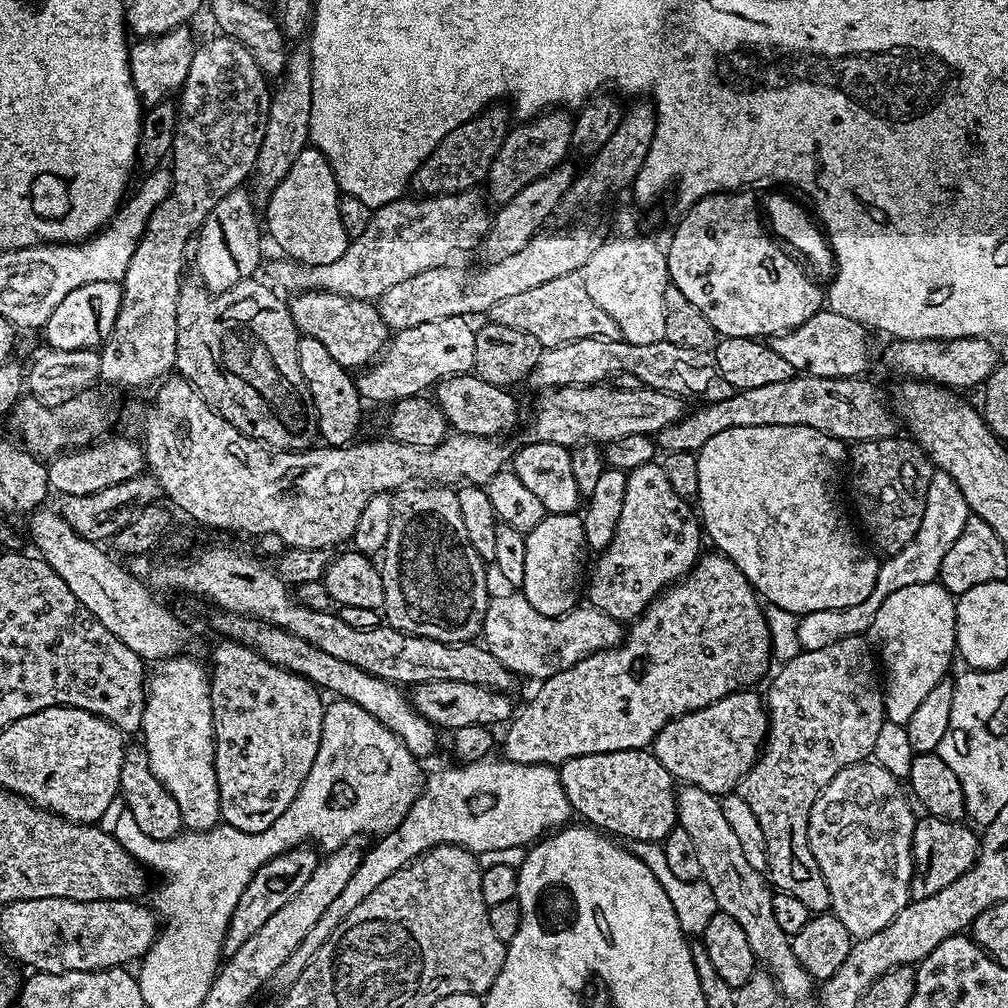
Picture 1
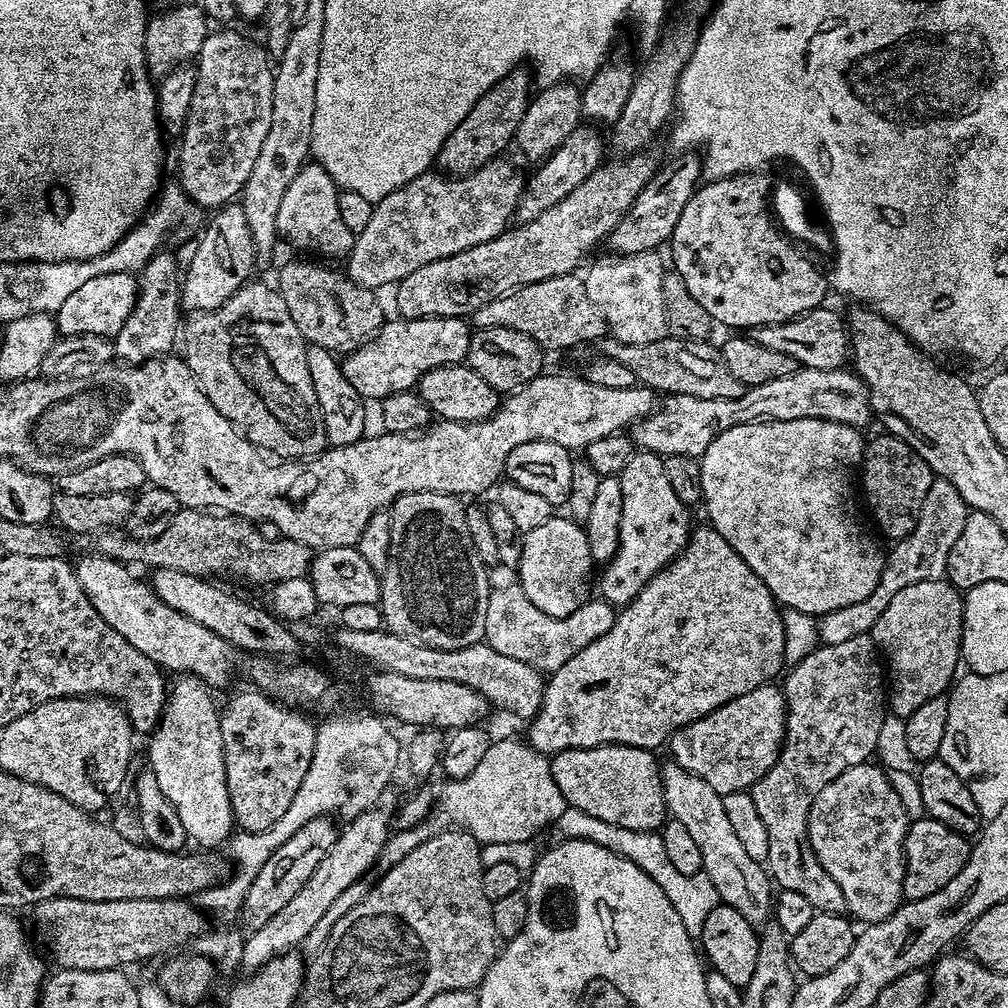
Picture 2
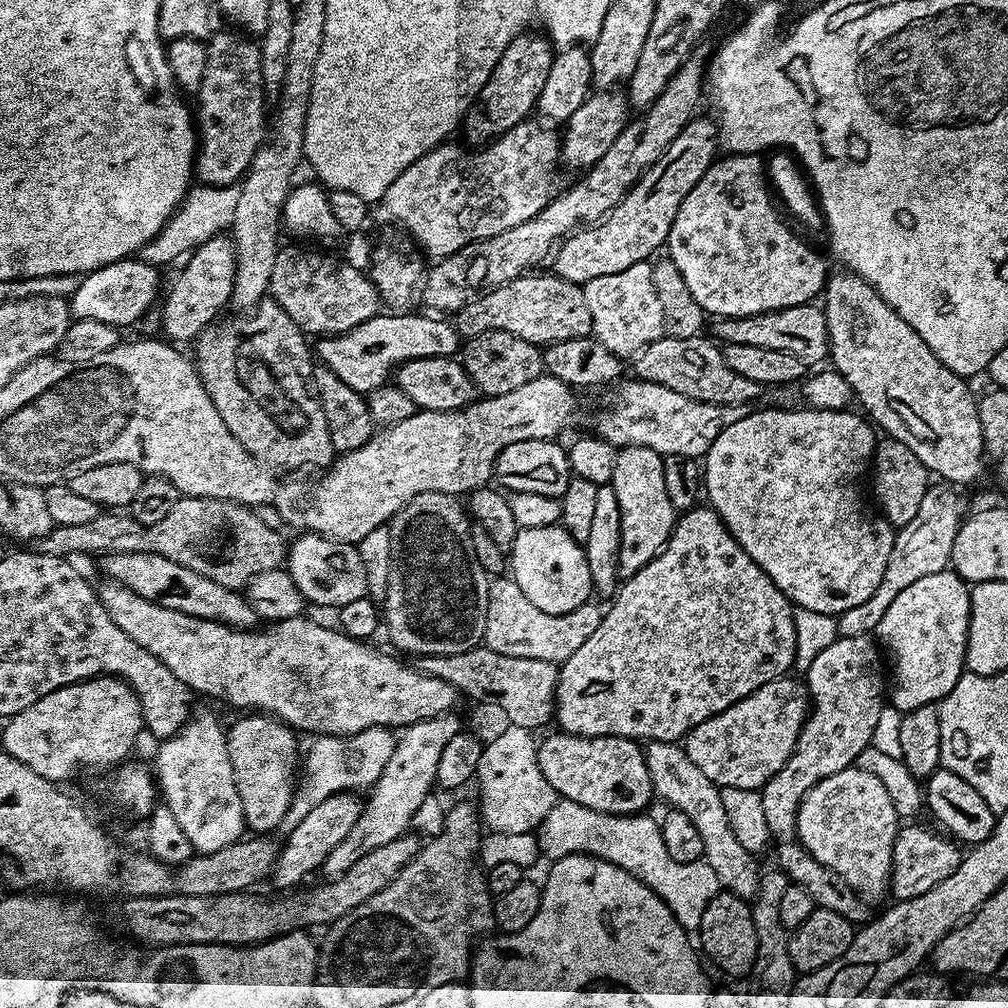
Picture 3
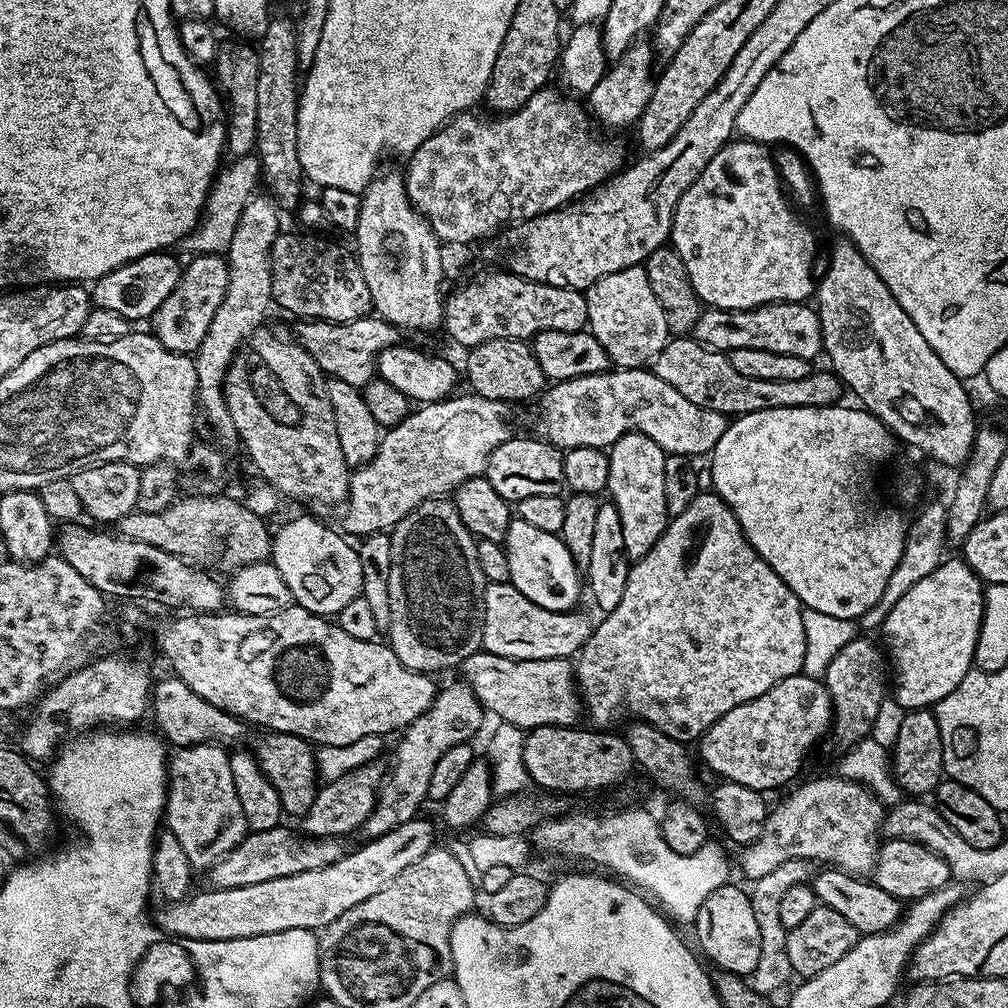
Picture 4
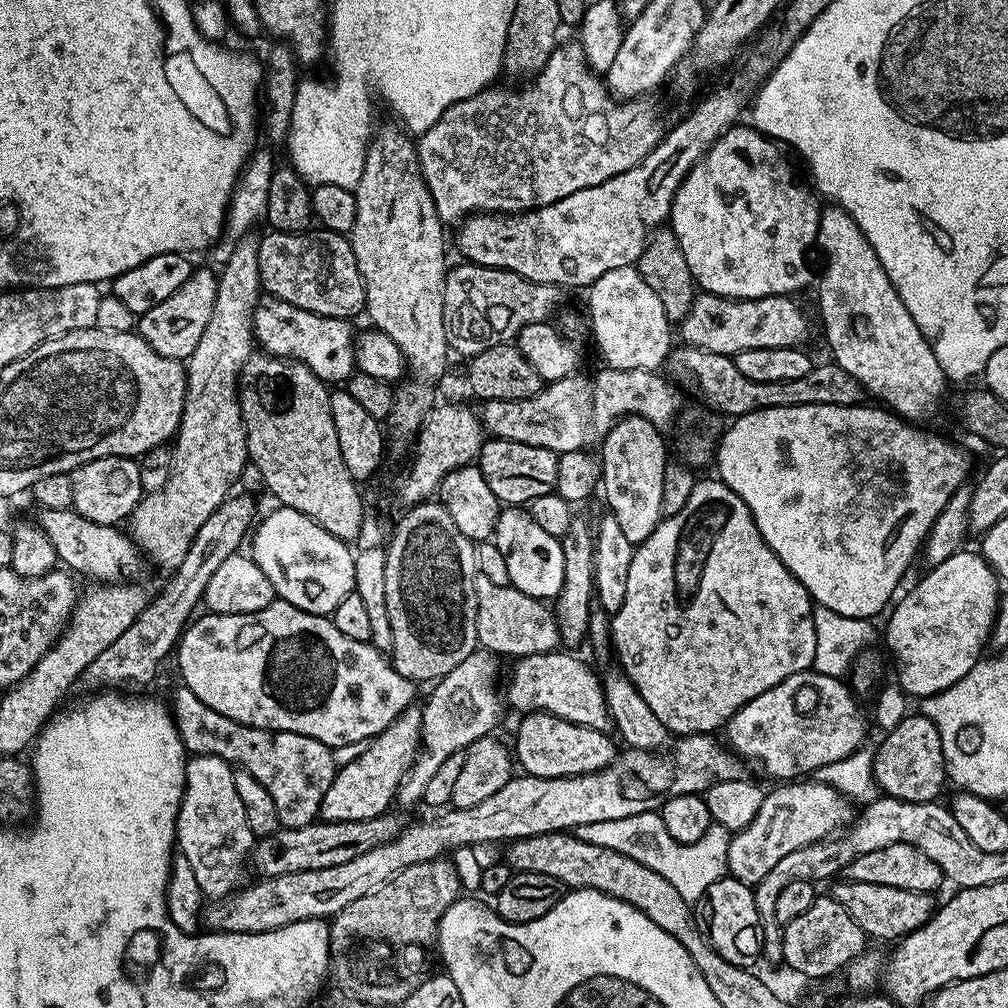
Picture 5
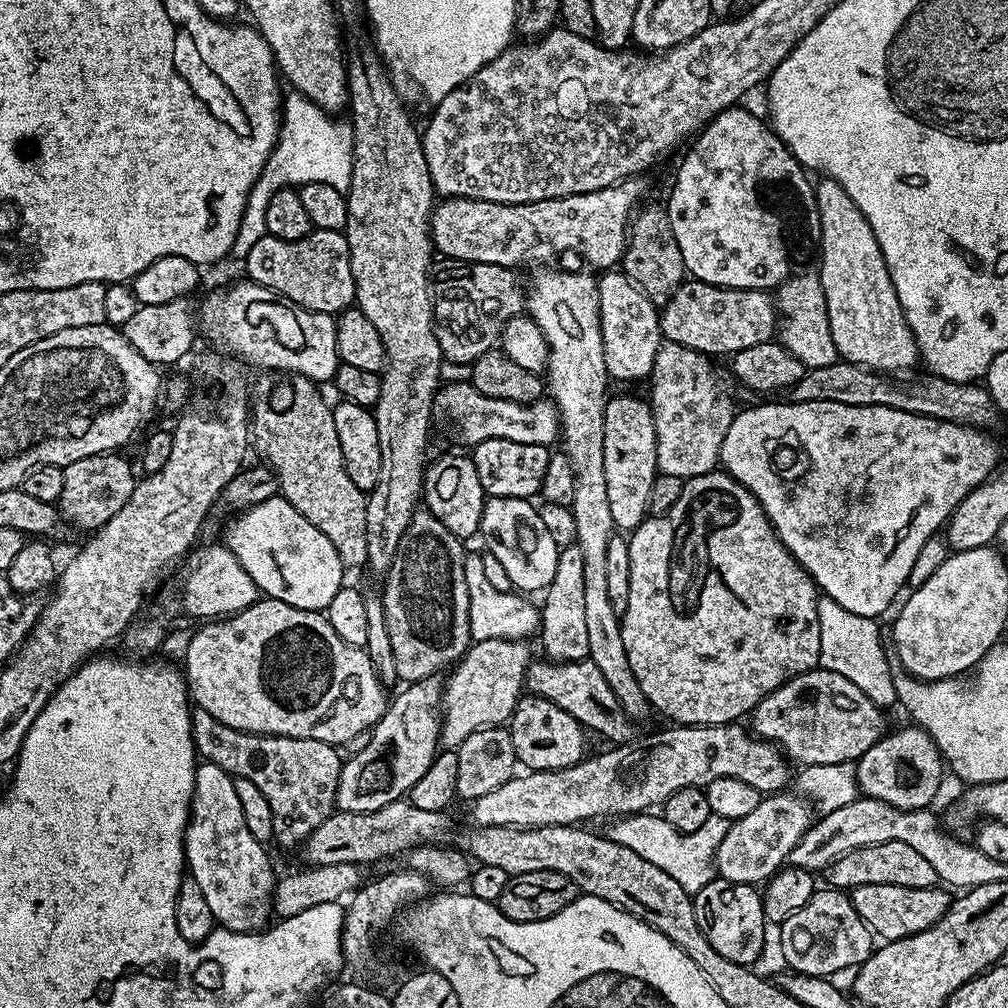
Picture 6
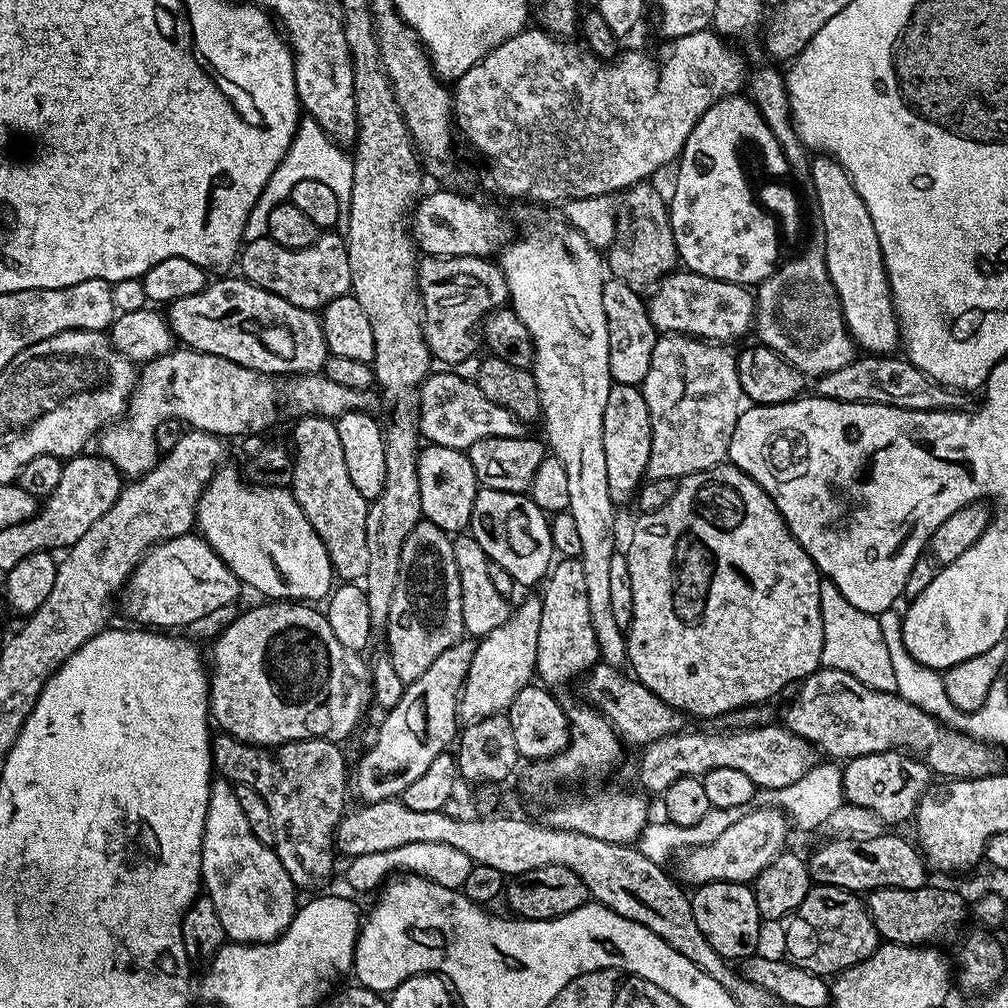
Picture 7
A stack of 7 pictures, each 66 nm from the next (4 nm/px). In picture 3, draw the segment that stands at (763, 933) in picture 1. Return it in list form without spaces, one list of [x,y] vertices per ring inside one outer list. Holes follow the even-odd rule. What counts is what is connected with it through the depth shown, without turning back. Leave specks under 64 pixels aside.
[[[650,740],[644,748],[646,770],[650,770],[652,791],[668,803],[669,809],[677,808],[694,822],[698,834],[702,838],[704,847],[703,859],[718,874],[721,889],[732,892],[736,896],[745,898],[755,897],[760,888],[761,869],[756,869],[757,857],[741,846],[738,838],[734,838],[734,830],[730,830],[730,818],[726,818],[726,810],[722,807],[720,789],[686,754],[686,750],[679,743],[671,740]]]

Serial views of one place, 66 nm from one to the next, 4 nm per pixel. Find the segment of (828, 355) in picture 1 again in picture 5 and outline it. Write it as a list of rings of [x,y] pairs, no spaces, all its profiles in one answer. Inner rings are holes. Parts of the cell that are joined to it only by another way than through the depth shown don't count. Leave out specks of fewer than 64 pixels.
[[[701,291],[678,324],[678,336],[689,348],[710,350],[735,357],[742,350],[799,348],[808,336],[808,320],[792,296],[767,296],[753,300],[731,300]]]

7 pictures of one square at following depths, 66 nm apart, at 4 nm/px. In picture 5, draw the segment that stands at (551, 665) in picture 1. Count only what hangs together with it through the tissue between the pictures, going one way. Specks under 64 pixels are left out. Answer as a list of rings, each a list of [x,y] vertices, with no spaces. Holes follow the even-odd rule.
[[[477,575],[478,618],[476,619],[476,642],[481,649],[496,653],[497,657],[519,658],[553,651],[561,643],[562,630],[558,626],[553,609],[543,600],[535,600],[522,590],[506,586],[494,586],[490,578]]]

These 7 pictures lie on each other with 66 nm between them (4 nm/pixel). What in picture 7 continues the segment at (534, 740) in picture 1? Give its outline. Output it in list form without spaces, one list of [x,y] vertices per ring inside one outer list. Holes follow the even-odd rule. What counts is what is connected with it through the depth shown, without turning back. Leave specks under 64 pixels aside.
[[[725,462],[704,472],[685,476],[677,483],[674,498],[670,498],[670,502],[666,502],[662,510],[641,515],[639,518],[640,525],[633,530],[632,541],[628,544],[628,552],[626,551],[632,587],[632,622],[626,629],[627,663],[632,664],[631,671],[635,679],[642,681],[654,694],[658,694],[662,702],[677,708],[679,712],[689,717],[724,718],[729,712],[736,712],[740,708],[763,705],[771,696],[778,695],[787,684],[795,685],[821,667],[823,650],[822,610],[819,604],[821,574],[810,554],[806,554],[806,550],[802,550],[802,546],[792,537],[782,514],[774,506],[772,499],[764,493],[764,488],[751,480],[741,468],[731,462]]]

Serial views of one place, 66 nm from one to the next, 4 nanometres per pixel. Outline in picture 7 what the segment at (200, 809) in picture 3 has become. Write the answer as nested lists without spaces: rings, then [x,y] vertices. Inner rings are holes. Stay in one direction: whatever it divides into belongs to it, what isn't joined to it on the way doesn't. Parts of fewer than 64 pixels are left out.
[[[223,778],[212,781],[200,855],[203,891],[214,902],[225,937],[232,944],[269,944],[290,926],[298,907],[296,883],[286,874],[275,847],[258,842],[242,814],[235,787]]]

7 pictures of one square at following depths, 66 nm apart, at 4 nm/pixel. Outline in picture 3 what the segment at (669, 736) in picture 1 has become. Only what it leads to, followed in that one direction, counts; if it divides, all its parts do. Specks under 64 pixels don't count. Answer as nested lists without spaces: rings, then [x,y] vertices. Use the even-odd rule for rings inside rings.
[[[792,679],[766,682],[766,686],[754,690],[754,694],[722,710],[722,714],[714,714],[714,718],[706,718],[706,722],[691,728],[684,737],[682,746],[690,762],[694,762],[717,788],[760,790],[786,766],[810,711],[807,687]]]

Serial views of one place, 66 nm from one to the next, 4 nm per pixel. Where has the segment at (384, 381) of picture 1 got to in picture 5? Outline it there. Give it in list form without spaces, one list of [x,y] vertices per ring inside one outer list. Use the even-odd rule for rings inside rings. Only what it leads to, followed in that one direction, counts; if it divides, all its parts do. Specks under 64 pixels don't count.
[[[275,298],[261,299],[256,305],[256,313],[252,316],[252,334],[257,345],[260,344],[269,356],[283,356],[285,360],[302,362],[319,380],[329,386],[340,386],[352,377],[356,367],[356,336],[352,332],[353,321],[348,318],[319,316],[310,310],[302,310],[298,306],[290,306],[290,302],[282,302]]]

